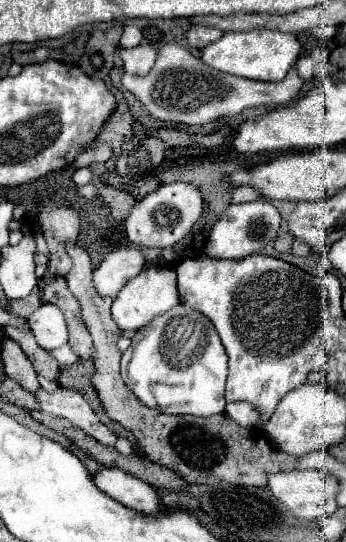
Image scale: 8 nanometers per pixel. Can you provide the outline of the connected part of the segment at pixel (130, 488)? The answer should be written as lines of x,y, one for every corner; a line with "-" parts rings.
103,466
97,474
93,474
93,484
107,496
137,512
157,514
161,510
161,502
155,488
119,468

